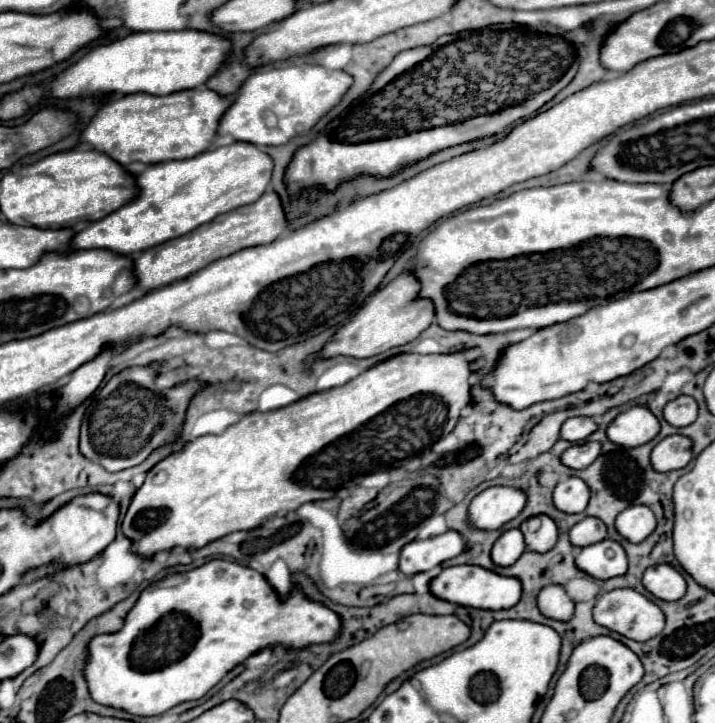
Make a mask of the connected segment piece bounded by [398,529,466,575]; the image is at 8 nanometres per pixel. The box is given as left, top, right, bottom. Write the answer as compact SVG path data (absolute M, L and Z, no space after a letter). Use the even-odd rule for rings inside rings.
M446 531L442 535L420 539L404 545L400 553L400 571L404 575L414 575L420 571L430 571L432 567L460 555L466 549L466 543L458 531Z

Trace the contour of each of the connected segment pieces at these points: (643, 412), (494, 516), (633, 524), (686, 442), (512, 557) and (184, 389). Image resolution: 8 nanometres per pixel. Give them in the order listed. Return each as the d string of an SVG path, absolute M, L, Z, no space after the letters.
M632 405L630 409L616 415L608 425L608 437L616 445L636 447L654 439L660 431L656 415L646 405Z
M488 487L478 493L468 509L478 529L500 529L526 505L526 493L518 487Z
M632 505L616 517L616 529L632 543L644 541L656 529L656 517L646 505Z
M668 435L652 449L652 467L656 471L682 469L692 459L692 441L684 435Z
M508 529L498 537L496 545L492 547L492 561L496 565L502 565L502 567L512 565L520 559L524 549L526 549L526 543L524 543L522 531L520 529Z
M158 365L132 367L118 373L98 389L92 401L92 413L86 415L80 431L80 451L88 459L100 463L108 471L122 471L140 465L156 447L178 439L186 407L204 383L186 381L184 385L154 393L150 387L154 387L156 373Z

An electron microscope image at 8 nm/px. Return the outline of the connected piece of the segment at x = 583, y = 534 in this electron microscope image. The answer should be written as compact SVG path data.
M584 517L570 529L570 543L576 547L592 545L606 537L606 525L598 517Z

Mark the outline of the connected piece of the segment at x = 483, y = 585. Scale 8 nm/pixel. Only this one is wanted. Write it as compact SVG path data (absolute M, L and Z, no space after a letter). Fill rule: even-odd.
M456 565L456 567L446 567L442 573L432 579L430 591L444 601L464 605L464 607L474 607L474 609L510 609L514 607L520 597L522 597L522 583L516 577L504 577L498 575L496 571L478 567L478 565Z

